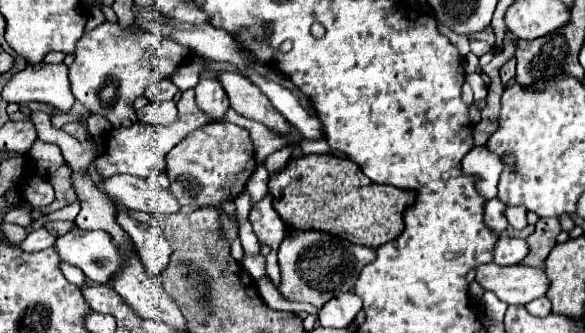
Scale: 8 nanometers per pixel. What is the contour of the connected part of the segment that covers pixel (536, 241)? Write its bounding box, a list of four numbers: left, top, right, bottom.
[519,218,561,266]

